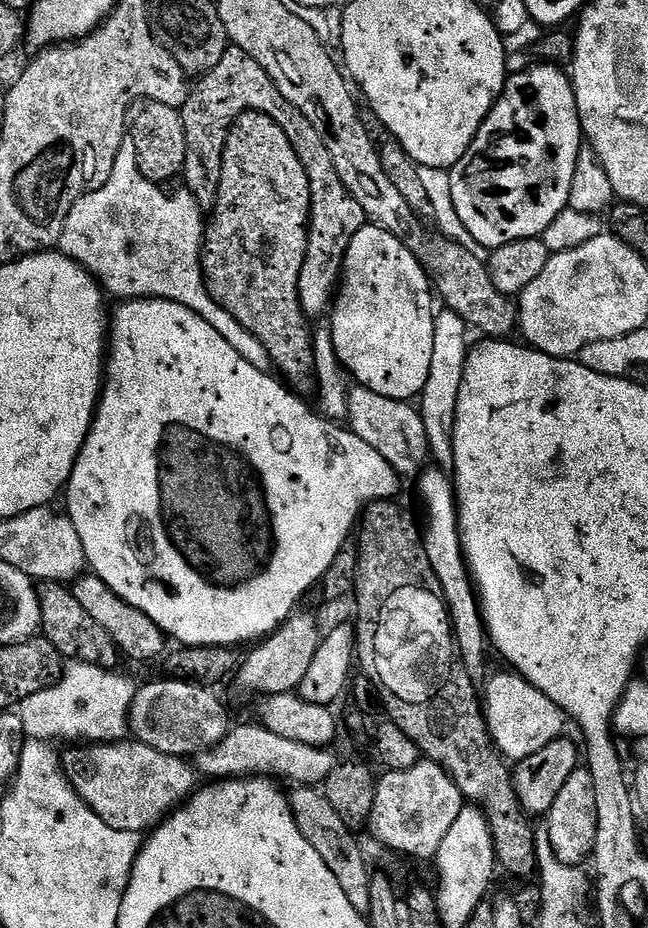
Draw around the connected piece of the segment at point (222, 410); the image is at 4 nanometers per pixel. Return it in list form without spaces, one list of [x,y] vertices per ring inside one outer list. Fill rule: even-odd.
[[[155,298],[125,300],[117,304],[117,308],[113,307],[110,312],[107,360],[96,416],[66,485],[66,515],[74,522],[78,538],[82,538],[87,567],[102,578],[118,598],[142,610],[150,622],[164,631],[165,637],[172,639],[173,636],[177,645],[223,648],[259,642],[271,636],[297,611],[296,603],[321,583],[339,548],[353,535],[352,523],[355,525],[361,519],[364,509],[373,501],[391,501],[396,496],[394,494],[402,484],[401,477],[397,476],[390,462],[386,462],[378,450],[366,446],[358,434],[344,426],[333,426],[319,411],[311,412],[294,393],[288,392],[289,385],[275,375],[254,370],[254,366],[250,366],[250,362],[246,362],[246,358],[242,358],[242,354],[238,354],[214,326],[210,326],[210,322],[194,314],[194,310],[178,302]]]

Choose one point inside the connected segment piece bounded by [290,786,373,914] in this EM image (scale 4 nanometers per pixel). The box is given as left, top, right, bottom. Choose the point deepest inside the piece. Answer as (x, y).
(321, 825)

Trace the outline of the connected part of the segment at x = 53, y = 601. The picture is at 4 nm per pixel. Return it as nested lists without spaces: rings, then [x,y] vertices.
[[[44,582],[36,589],[40,599],[40,627],[44,639],[52,643],[65,661],[81,662],[83,664],[96,664],[100,668],[115,669],[118,649],[115,642],[82,610],[78,598],[74,598],[71,587],[60,582]]]

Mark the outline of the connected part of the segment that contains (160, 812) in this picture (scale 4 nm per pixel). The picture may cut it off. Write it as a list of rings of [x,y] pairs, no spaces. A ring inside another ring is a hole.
[[[125,738],[115,742],[88,742],[83,746],[72,746],[62,756],[62,768],[72,788],[90,806],[92,812],[114,826],[114,830],[147,833],[156,827],[165,816],[176,811],[198,787],[198,773],[187,759],[167,756],[154,746],[146,746],[141,740]]]

